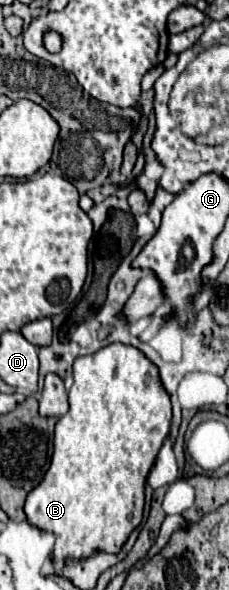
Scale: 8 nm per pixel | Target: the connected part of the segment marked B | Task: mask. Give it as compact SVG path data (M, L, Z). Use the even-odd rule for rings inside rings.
M111 344L105 346L103 350L91 354L91 356L79 356L73 364L73 376L75 382L69 390L69 412L55 424L55 438L53 438L53 458L51 458L51 466L45 472L43 480L33 488L33 492L29 492L25 502L25 516L29 520L29 524L33 524L35 528L43 530L43 532L51 532L55 534L55 546L53 546L53 560L83 560L89 558L93 552L101 550L101 552L109 552L109 554L117 554L123 544L127 542L129 534L141 524L143 518L143 502L145 502L145 480L147 474L155 462L157 452L161 450L165 438L169 436L169 424L171 424L171 402L167 392L163 390L159 376L157 376L157 368L133 346L125 346L125 344Z

